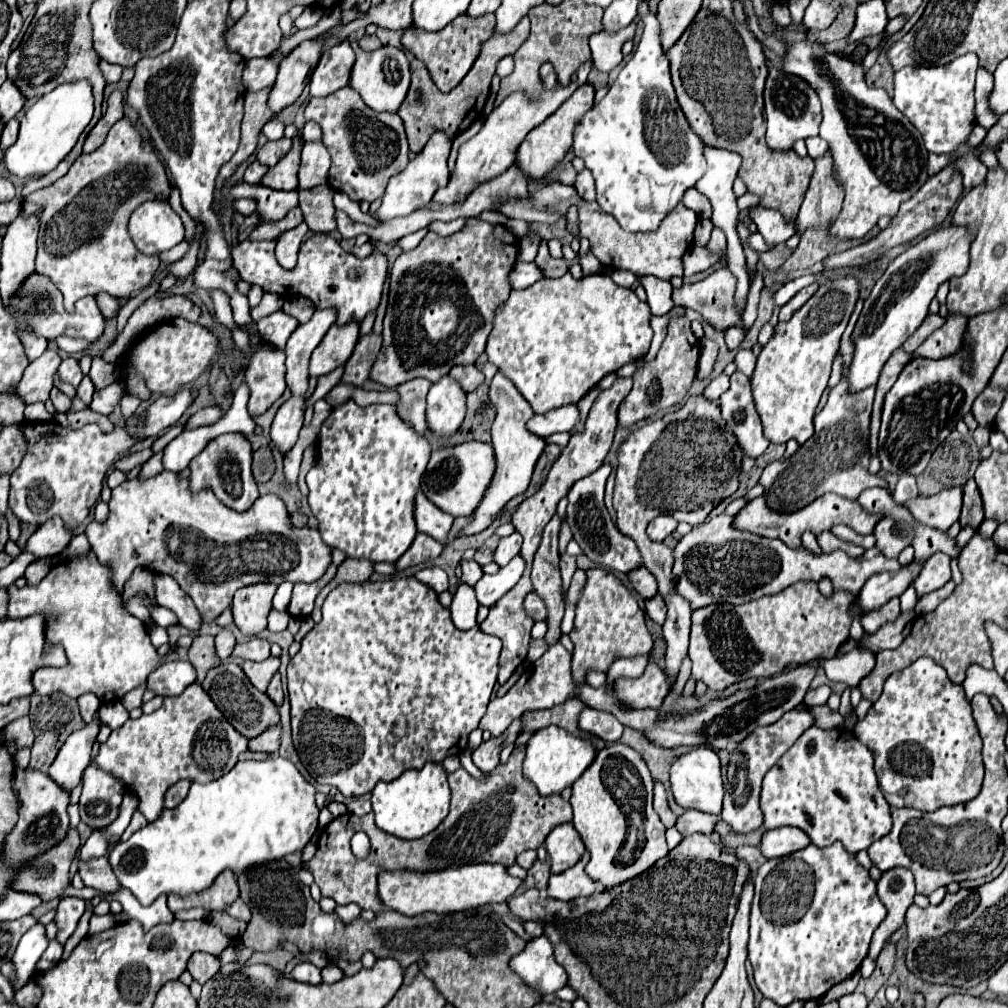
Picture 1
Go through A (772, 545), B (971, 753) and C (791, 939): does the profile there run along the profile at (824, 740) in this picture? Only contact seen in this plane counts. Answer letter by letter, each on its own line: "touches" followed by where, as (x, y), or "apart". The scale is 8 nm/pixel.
A: apart
B: touches (869, 750)
C: touches (832, 844)

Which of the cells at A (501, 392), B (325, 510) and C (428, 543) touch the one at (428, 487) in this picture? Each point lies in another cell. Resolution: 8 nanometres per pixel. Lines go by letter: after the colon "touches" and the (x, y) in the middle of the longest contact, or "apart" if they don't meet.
A: touches (489, 481)
B: touches (424, 470)
C: apart

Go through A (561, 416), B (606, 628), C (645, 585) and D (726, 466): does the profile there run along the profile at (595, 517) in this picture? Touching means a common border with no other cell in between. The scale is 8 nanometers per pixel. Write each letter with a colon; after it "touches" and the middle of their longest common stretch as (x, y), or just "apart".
A: apart
B: touches (606, 568)
C: touches (635, 568)
D: touches (631, 540)

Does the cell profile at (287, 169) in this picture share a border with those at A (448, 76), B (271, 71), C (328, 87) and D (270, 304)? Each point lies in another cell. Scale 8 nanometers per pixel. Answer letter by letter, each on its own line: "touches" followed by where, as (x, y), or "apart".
A: apart
B: apart
C: apart
D: apart

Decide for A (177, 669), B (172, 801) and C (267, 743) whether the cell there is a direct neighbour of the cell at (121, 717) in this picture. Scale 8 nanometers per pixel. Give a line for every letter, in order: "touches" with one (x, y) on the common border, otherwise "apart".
A: apart
B: apart
C: apart

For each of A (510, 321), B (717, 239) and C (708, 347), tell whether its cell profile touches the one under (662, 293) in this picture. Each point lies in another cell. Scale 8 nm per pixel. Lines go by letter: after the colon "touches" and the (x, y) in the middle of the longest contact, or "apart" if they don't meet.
A: touches (649, 307)
B: apart
C: apart

